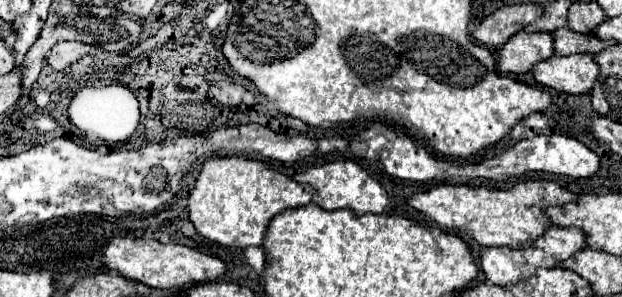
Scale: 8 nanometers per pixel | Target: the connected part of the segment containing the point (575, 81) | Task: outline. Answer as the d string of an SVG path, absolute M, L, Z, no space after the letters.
M572 54L572 56L552 56L542 60L532 68L536 82L546 88L554 88L566 94L590 92L600 66L594 62L592 54Z

